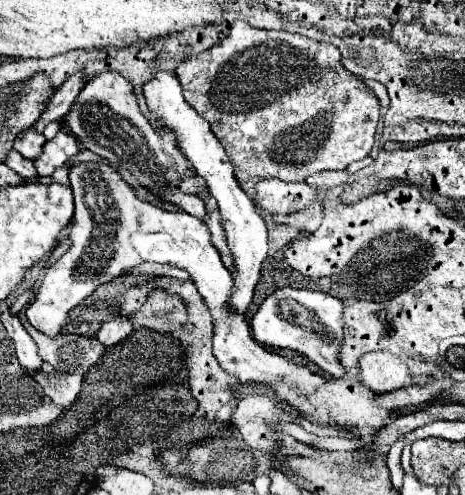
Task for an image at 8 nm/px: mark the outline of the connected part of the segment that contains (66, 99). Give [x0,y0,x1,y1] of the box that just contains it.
[34,74,84,132]

